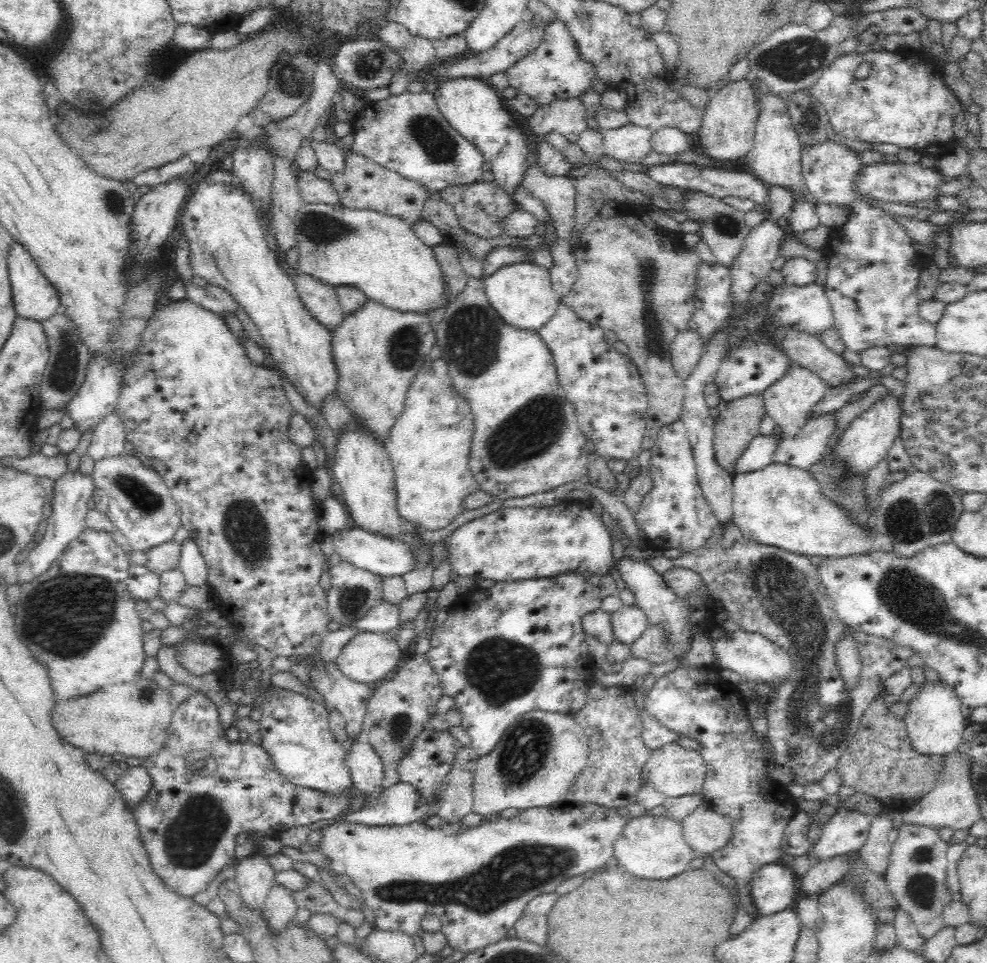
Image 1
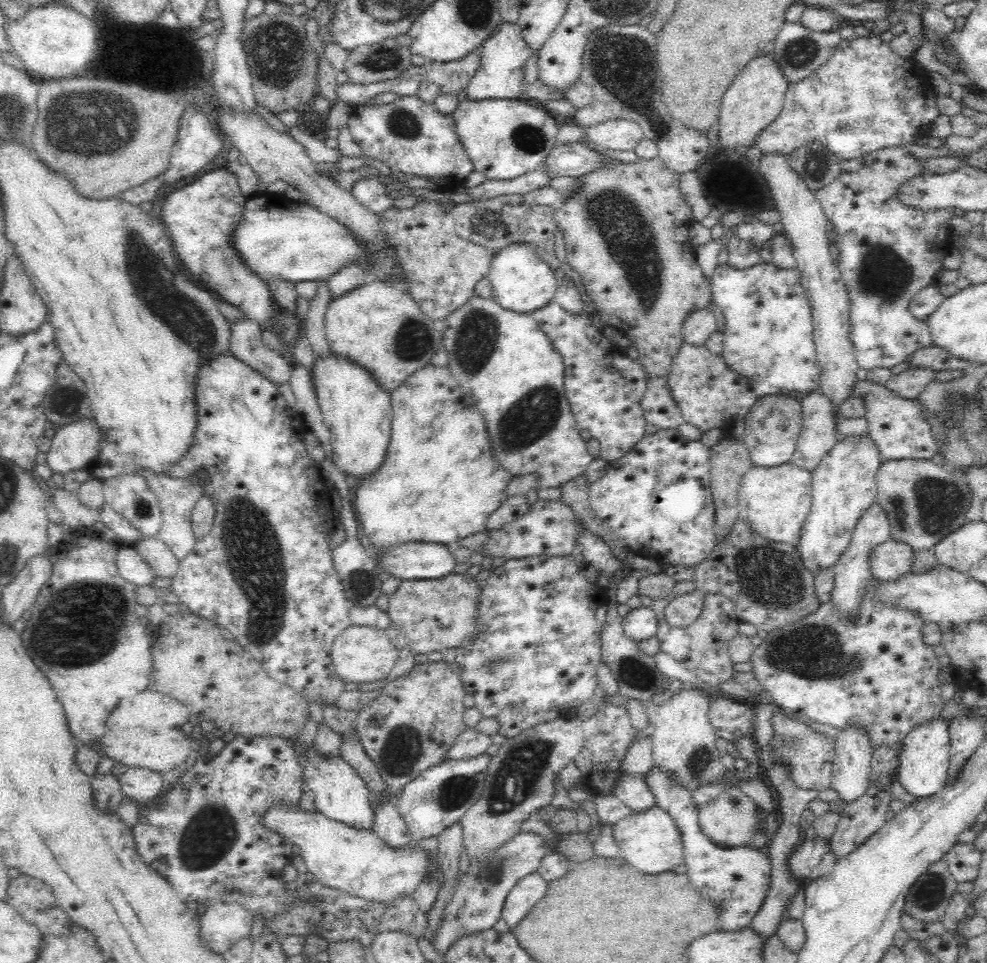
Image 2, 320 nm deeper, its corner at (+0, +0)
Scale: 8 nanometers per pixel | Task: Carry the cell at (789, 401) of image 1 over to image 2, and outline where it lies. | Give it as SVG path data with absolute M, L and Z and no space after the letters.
M817 390L802 399L804 428L798 437L791 464L810 473L830 453L839 437L832 418L830 399Z

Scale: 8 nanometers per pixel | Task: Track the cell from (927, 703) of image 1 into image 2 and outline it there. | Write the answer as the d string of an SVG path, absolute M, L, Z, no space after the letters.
M942 717L915 726L904 738L898 751L900 766L897 777L909 794L922 798L936 794L945 787L950 760L949 741L948 721Z

